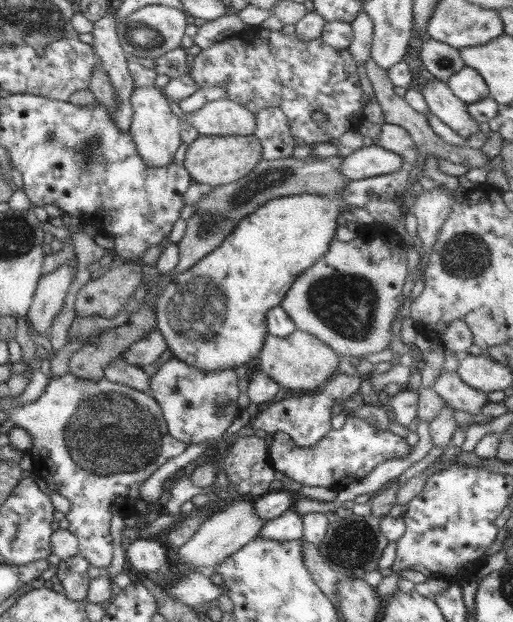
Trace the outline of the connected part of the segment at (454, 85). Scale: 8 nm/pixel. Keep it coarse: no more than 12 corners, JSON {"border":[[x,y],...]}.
{"border":[[471,67],[446,84],[466,104],[489,95],[483,77]]}

